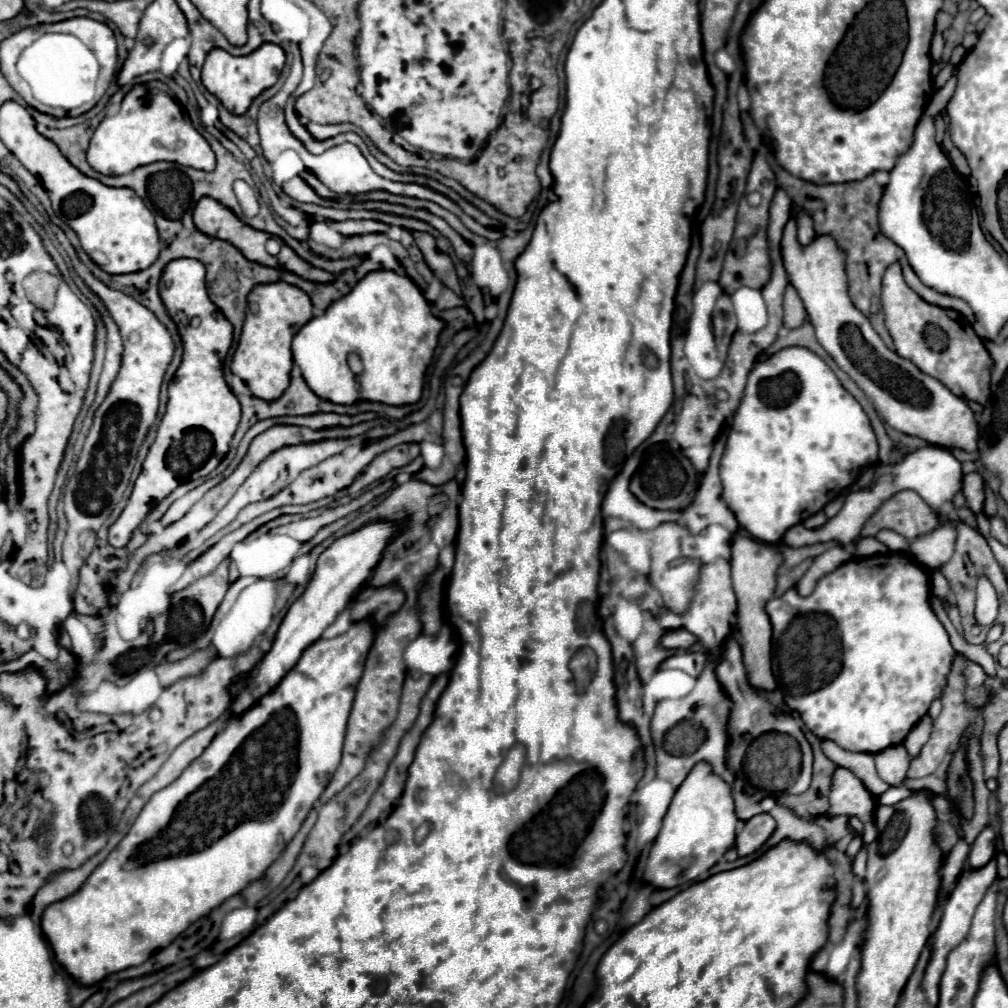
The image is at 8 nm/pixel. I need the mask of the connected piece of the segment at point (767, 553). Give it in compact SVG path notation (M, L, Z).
M736 534L732 542L732 586L738 600L736 610L736 630L740 634L740 646L742 646L742 660L748 676L748 684L756 690L772 692L776 688L774 676L772 676L772 664L770 664L770 636L772 636L772 624L768 614L764 612L764 604L774 596L776 590L776 570L782 564L782 558L778 552L774 552L768 546L762 546L754 542L748 536Z

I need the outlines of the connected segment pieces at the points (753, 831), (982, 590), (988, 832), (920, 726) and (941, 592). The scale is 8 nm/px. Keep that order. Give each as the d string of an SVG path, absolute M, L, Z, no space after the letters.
M758 814L744 822L744 828L736 836L736 850L740 856L750 856L756 850L760 850L772 832L776 830L776 822L768 814Z
M986 577L979 578L979 593L976 595L974 616L978 624L991 626L999 612L999 598L991 582Z
M986 826L984 832L972 844L968 866L970 868L984 868L984 864L988 864L988 860L994 858L994 852L996 852L996 834L994 834L992 826Z
M924 716L924 718L912 728L912 732L910 732L910 734L906 736L906 740L904 740L904 748L908 750L910 756L918 756L918 754L920 754L922 746L928 742L930 732L932 732L932 720L930 720L930 716Z
M936 573L932 575L931 580L932 593L938 598L948 598L948 592L950 592L950 586L948 586L948 582L946 582L946 578L942 573Z

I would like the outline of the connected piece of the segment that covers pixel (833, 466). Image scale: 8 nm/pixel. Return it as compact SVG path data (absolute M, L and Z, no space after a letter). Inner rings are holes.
M792 346L792 348L784 348L776 354L772 354L768 360L764 362L756 362L748 374L748 380L746 380L746 388L744 388L744 394L742 394L742 400L740 400L740 406L732 418L732 428L728 432L728 438L726 438L726 448L724 448L724 456L720 460L720 478L722 478L722 500L728 504L728 508L734 512L738 524L750 534L754 536L756 540L762 540L762 542L780 542L784 532L794 526L794 524L800 524L802 520L810 518L812 514L816 514L818 510L822 510L830 500L834 500L840 492L840 484L846 484L850 486L854 480L856 480L856 470L858 470L858 476L862 474L864 468L868 466L876 466L878 464L878 442L876 442L876 434L870 426L870 420L866 416L866 412L862 410L862 406L854 400L854 396L844 390L844 386L840 384L840 380L834 376L834 372L826 366L826 362L822 358L818 358L812 350L808 348L800 348L800 346ZM788 388L798 388L798 396L788 404L788 400L784 398L786 392L770 392L768 396L768 402L762 400L762 394L760 390L788 390Z

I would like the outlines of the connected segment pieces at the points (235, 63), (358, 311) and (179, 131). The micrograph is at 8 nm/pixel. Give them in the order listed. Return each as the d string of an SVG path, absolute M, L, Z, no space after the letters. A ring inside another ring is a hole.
M270 42L262 44L252 54L238 56L238 58L228 54L222 48L214 48L206 56L206 62L202 66L202 84L206 86L206 90L210 94L214 94L224 104L224 108L230 114L244 114L260 92L264 92L266 88L276 84L282 68L284 68L284 60L286 60L284 50L278 44L270 44Z
M374 270L364 280L352 288L340 300L334 300L322 316L314 316L308 324L300 328L300 332L292 340L294 364L302 370L302 376L310 390L334 404L354 404L354 400L372 400L392 406L418 402L424 386L424 372L432 360L434 348L438 344L438 334L444 328L444 322L436 318L430 310L430 304L422 296L420 288L412 284L408 276L396 274L392 270ZM354 352L360 356L364 364L364 372L354 382L354 372L350 370L346 358Z
M148 82L134 86L122 100L120 112L106 116L94 130L90 148L86 152L88 164L100 174L128 174L138 166L152 164L156 160L176 162L196 170L210 172L216 166L210 144L196 132L184 110L176 106L176 100L166 84Z

